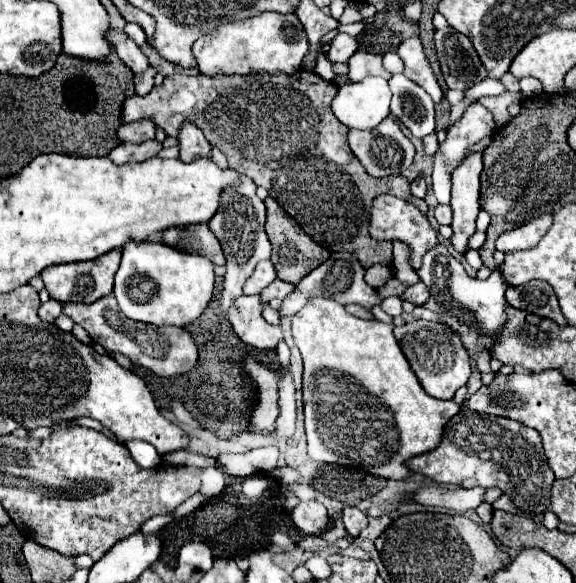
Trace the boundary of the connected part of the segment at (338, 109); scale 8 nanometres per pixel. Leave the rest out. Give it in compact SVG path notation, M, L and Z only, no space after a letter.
M369 76L357 84L339 88L331 108L347 128L371 130L389 116L391 90L385 78Z

